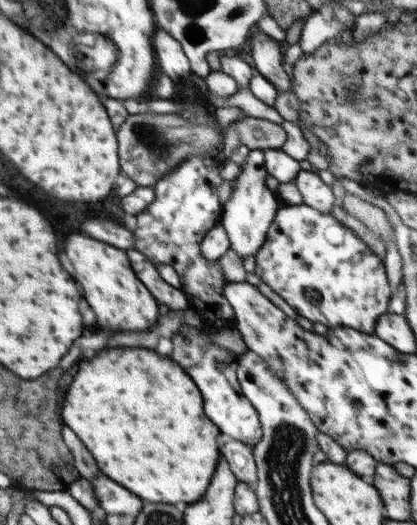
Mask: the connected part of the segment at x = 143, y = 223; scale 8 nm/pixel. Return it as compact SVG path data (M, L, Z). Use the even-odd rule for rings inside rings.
M212 152L207 154L193 154L184 162L180 163L172 172L165 174L153 187L155 192L154 200L149 208L137 214L138 228L134 232L136 236L136 250L148 256L148 260L154 264L169 264L180 275L181 291L187 296L188 307L194 309L204 320L209 329L234 331L235 312L230 302L225 297L224 275L220 264L208 260L200 249L200 244L204 240L205 234L218 222L223 213L223 203L218 199L216 190L224 182L221 177L221 166Z

